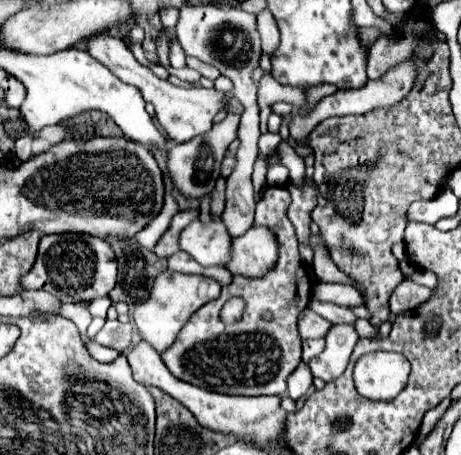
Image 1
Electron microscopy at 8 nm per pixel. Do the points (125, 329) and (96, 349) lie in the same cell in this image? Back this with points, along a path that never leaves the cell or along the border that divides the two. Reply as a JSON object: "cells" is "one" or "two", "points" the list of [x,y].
{"cells":"two","points":[[91,340],[95,341],[96,343],[102,344],[103,346],[114,348],[115,350],[118,350],[121,354]]}

